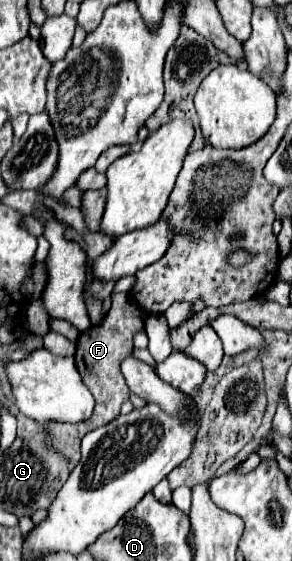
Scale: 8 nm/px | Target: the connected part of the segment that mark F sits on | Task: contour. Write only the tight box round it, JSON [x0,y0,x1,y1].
[50,293,144,463]

